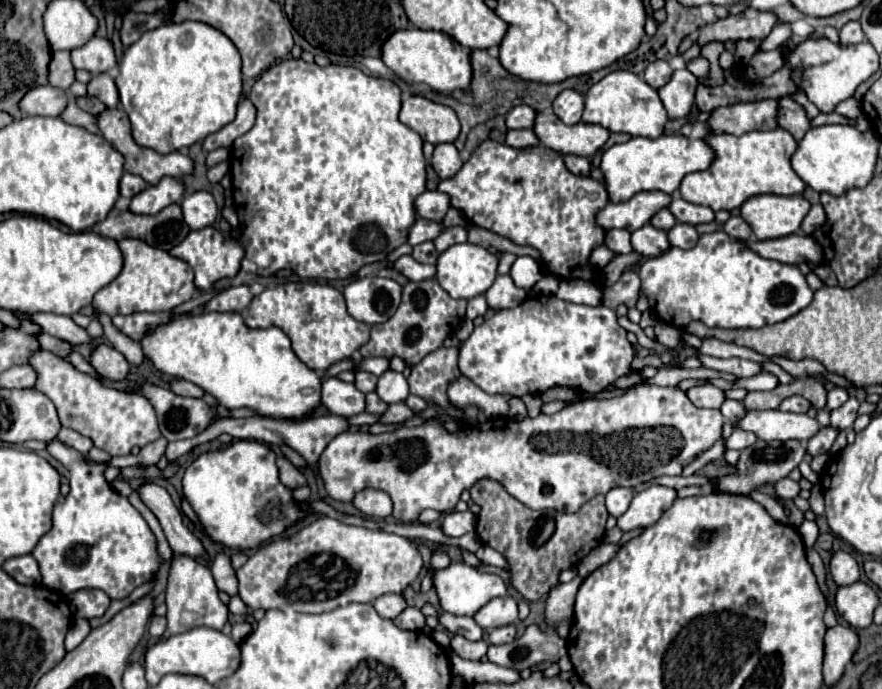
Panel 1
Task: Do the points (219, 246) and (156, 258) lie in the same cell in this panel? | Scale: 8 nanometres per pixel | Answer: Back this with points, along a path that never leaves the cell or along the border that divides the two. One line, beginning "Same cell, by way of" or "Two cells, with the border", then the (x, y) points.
Two cells, with the border (169, 252), (171, 255), (173, 255), (173, 257), (178, 257), (179, 259), (185, 261), (185, 263), (188, 263), (189, 267), (193, 269), (196, 290)

